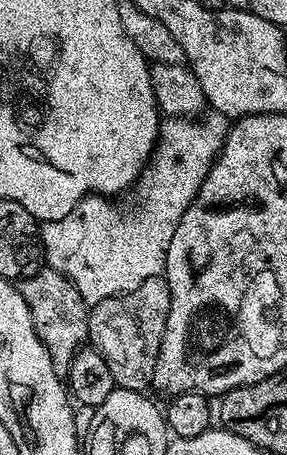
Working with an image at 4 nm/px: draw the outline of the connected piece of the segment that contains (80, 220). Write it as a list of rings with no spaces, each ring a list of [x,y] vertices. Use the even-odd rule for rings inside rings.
[[[210,111],[204,118],[162,119],[157,145],[153,147],[149,163],[131,189],[133,205],[120,212],[113,205],[112,199],[90,194],[75,205],[71,214],[63,214],[63,218],[58,220],[44,221],[40,225],[44,263],[56,272],[63,273],[89,306],[103,302],[103,298],[108,296],[122,296],[125,292],[135,290],[135,286],[147,282],[147,278],[162,275],[167,262],[167,246],[171,246],[171,234],[175,234],[179,218],[183,218],[187,206],[191,206],[195,194],[199,194],[201,184],[207,178],[213,161],[217,159],[221,143],[225,141],[230,127],[230,121],[214,111]]]

